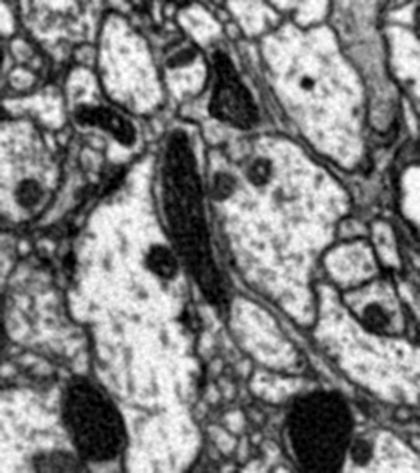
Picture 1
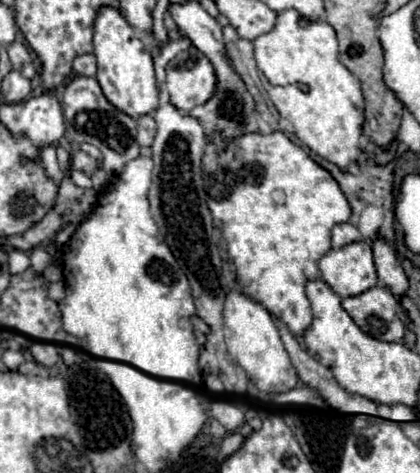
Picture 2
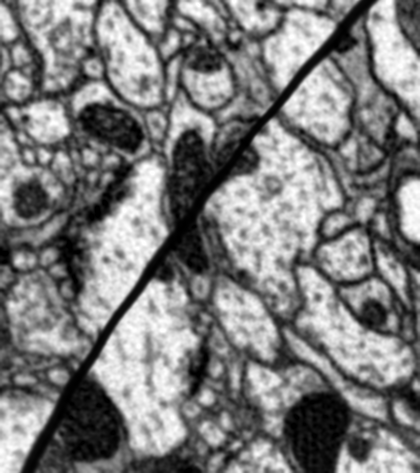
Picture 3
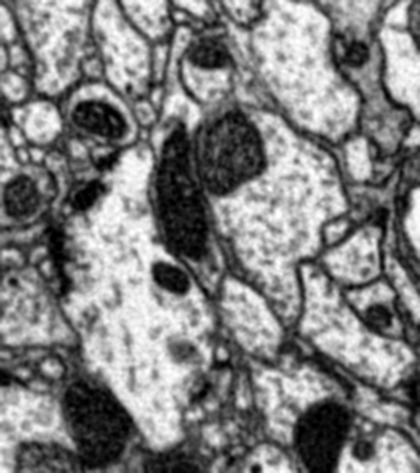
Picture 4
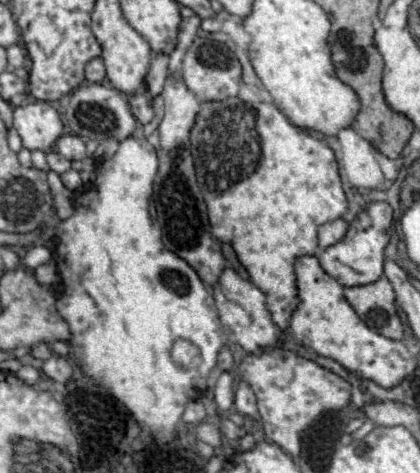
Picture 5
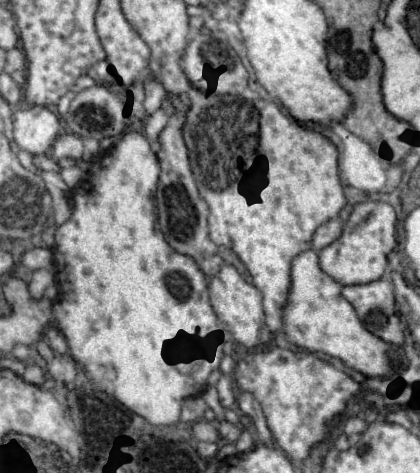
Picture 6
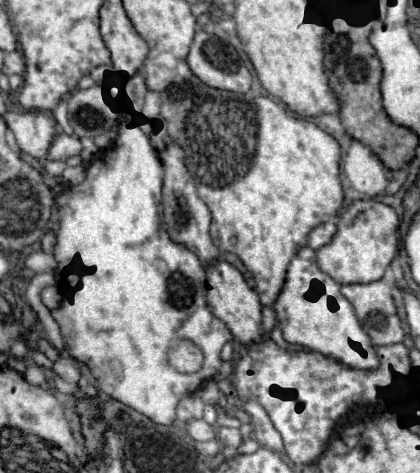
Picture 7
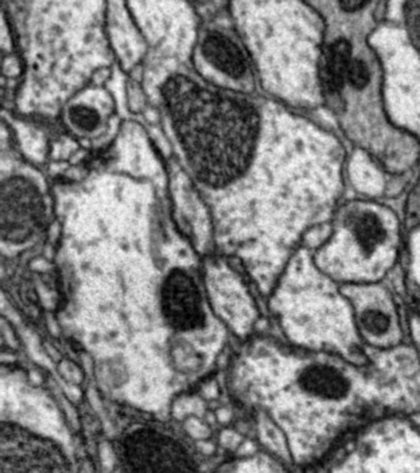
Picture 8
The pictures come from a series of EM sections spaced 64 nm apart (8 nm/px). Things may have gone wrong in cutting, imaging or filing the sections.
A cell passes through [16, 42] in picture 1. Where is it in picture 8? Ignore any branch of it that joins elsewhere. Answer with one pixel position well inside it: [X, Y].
[12, 67]

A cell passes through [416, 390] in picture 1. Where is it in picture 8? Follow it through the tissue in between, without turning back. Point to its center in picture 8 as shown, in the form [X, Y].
[314, 317]

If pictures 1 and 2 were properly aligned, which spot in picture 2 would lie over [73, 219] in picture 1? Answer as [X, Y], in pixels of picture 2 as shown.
[70, 228]

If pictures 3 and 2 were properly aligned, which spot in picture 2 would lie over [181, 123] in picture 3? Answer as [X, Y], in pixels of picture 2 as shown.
[168, 123]

